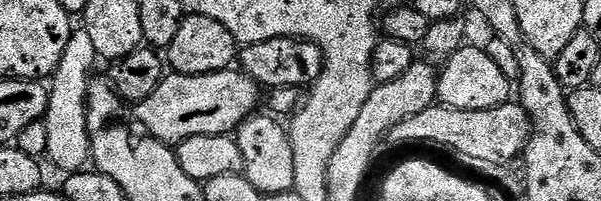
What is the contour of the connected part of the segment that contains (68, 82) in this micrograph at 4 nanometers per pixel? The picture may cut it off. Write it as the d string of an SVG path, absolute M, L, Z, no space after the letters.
M75 28L66 45L65 54L49 82L47 113L43 123L46 127L47 160L62 173L79 172L91 160L91 133L88 127L88 91L92 82L92 69L98 63L97 51L88 31Z

